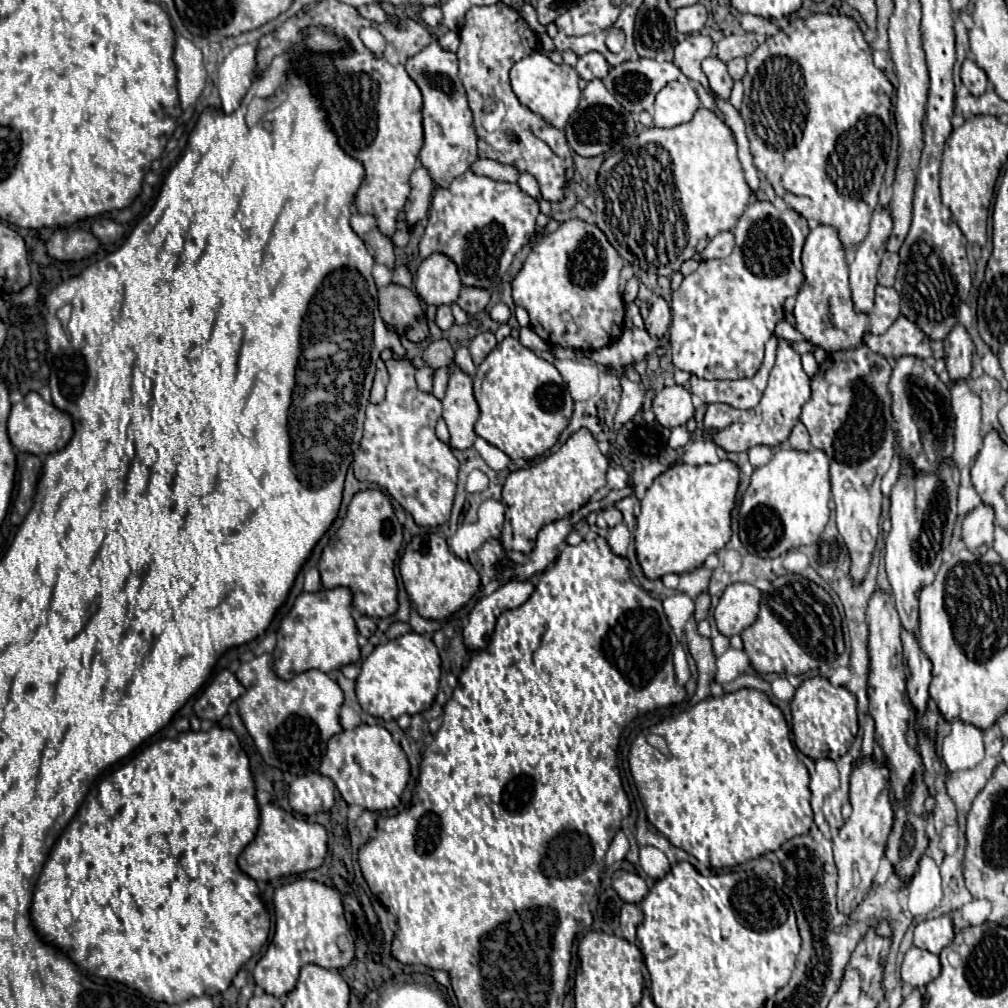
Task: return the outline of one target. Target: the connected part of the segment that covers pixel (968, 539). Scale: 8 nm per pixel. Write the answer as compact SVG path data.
M982 502L972 512L966 514L966 518L962 522L962 540L968 546L968 550L972 550L972 552L992 546L992 542L994 542L992 506Z

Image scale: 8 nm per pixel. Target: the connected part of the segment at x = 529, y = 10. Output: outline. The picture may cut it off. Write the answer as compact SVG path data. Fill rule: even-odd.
M525 3L520 10L520 14L534 32L539 35L546 32L546 28L538 22L537 12L531 4Z

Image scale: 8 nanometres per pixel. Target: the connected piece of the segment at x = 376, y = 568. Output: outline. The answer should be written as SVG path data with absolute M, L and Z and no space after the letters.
M376 488L356 492L354 498L348 504L342 526L336 530L334 538L330 540L330 546L332 548L324 548L320 562L318 562L322 586L324 588L336 588L336 586L350 588L352 606L364 616L370 616L370 618L392 616L398 608L398 600L396 600L398 588L396 588L396 578L394 578L394 560L396 560L398 550L402 546L402 524L396 520L390 500Z

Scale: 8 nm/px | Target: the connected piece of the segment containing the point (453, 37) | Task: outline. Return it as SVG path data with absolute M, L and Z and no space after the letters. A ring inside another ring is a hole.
M448 30L446 34L442 34L442 36L438 38L438 42L440 42L440 46L444 46L444 50L456 52L456 50L458 50L458 44L460 44L459 34L458 32Z

